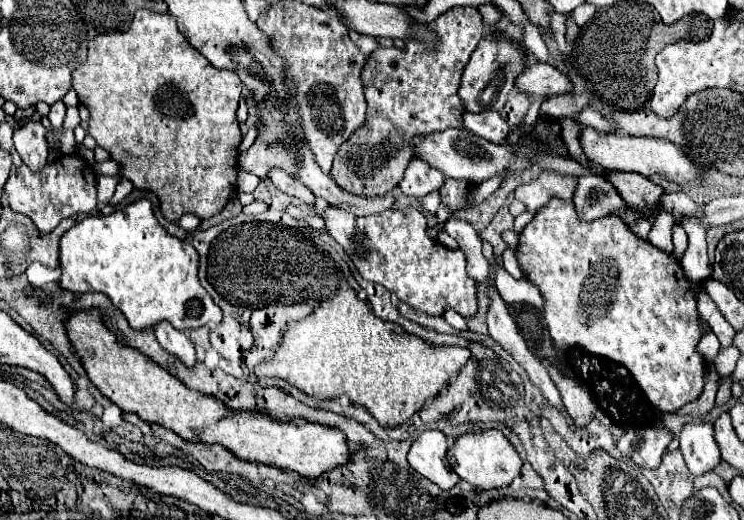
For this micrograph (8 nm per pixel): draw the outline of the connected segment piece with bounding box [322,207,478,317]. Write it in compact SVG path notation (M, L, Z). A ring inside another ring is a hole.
M330 207L322 217L328 233L344 247L366 281L384 285L402 303L428 315L442 317L448 307L462 317L478 313L478 283L466 275L464 251L448 249L430 239L426 235L426 217L418 209L388 209L380 215L356 217L344 209Z

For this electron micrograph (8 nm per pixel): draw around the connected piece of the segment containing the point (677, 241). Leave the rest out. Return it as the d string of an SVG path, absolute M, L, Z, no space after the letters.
M674 231L672 233L672 243L674 243L674 255L680 259L682 257L682 253L686 251L686 245L688 245L688 241L686 241L686 237L684 237L684 231Z

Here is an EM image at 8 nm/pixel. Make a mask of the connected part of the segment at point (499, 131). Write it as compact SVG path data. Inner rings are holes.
M464 111L462 125L466 129L470 129L472 133L476 133L478 137L484 137L484 139L488 139L492 143L500 143L500 145L506 143L508 133L510 133L508 123L496 111L484 111L484 113Z

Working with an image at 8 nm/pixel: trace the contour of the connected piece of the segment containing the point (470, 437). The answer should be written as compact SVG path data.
M496 429L482 431L482 433L468 433L468 435L458 437L454 441L454 445L450 447L448 455L452 455L452 459L456 463L456 465L452 465L452 469L458 473L458 477L468 481L476 489L508 487L520 475L520 469L522 469L522 459L518 457L516 449Z

